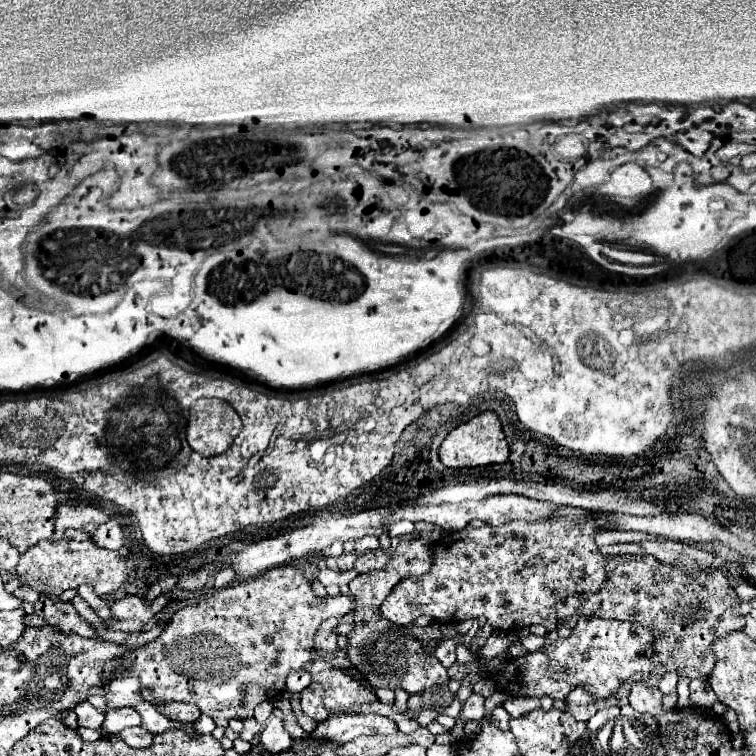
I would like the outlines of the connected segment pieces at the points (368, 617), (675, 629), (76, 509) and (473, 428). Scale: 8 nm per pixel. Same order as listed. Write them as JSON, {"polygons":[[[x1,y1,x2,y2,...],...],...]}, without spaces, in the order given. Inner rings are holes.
{"polygons":[[[401,540,399,546,389,556,389,562,383,570,373,570,367,574,359,574,351,584,349,590,355,600,353,618,355,626,347,634,347,658,349,662,363,674,363,678,371,684,371,688,391,688,391,690,405,690,407,694,417,694,425,688,431,688,435,684,449,682,447,670,441,666,441,662,427,652,425,644,417,640,407,626,389,624,389,620,381,618,379,606,385,602,389,592,395,584,399,584,405,576,419,574,423,576,431,568,433,558,433,546,423,540]],[[649,554,607,556,605,568,609,572,607,584,595,594,577,594,557,604,557,620,567,628,575,628,579,616,639,622,653,632,655,654,651,656,651,668,647,674,635,674,609,696,593,696,591,692,585,692,585,688,575,688,569,692,569,698,565,698,565,710,569,710,575,720,583,722,587,722,601,708,629,704,630,686,637,680,647,687,653,687,658,686,667,672,676,672,678,677,709,678,717,662,711,650,713,640,745,628,745,616,739,608,741,600,735,594,729,576,719,568,707,568,697,576,691,576,687,570,665,564]],[[59,506,55,516,55,538,59,540,65,530,77,528,93,534,101,524,105,524,109,516,103,510,97,510,93,506]],[[493,410,481,412,465,424,459,424,455,430,447,434,439,448,439,460,449,468,471,468,471,466,487,466,505,462,509,456,509,444,501,430,501,422]]]}

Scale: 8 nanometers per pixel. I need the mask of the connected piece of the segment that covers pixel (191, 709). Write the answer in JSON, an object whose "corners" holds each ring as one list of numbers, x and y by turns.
{"corners":[[169,702,161,704,159,712,175,722,197,722,201,716,201,710,195,704,181,704,181,702]]}

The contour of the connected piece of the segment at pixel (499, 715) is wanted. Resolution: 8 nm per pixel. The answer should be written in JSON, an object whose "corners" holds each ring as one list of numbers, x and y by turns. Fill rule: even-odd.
{"corners":[[503,706,495,708,493,712,489,712,489,720,491,720,497,728,501,728,501,730,509,730,509,714,505,712]]}

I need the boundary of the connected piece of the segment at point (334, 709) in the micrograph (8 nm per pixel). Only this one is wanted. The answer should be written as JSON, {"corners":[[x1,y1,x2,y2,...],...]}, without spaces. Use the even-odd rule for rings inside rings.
{"corners":[[317,658,317,660,313,660,313,664,305,664,303,670,307,670,307,672,313,676,313,682,317,682,317,684,323,686,323,690,325,690,323,702,325,702,325,708,329,710,329,714,363,714,363,712,377,712,377,714,381,714,381,716,393,718,403,734,415,732,415,730,419,728,419,722,417,722,417,720,409,720,409,718,407,718,407,712,399,712,399,710,395,708,395,704,393,704,393,706,381,704,381,702,377,700,375,692,373,692,369,686,365,686,361,680,355,680,355,678,347,676,343,670,333,668,333,664,331,664,329,658]]}

